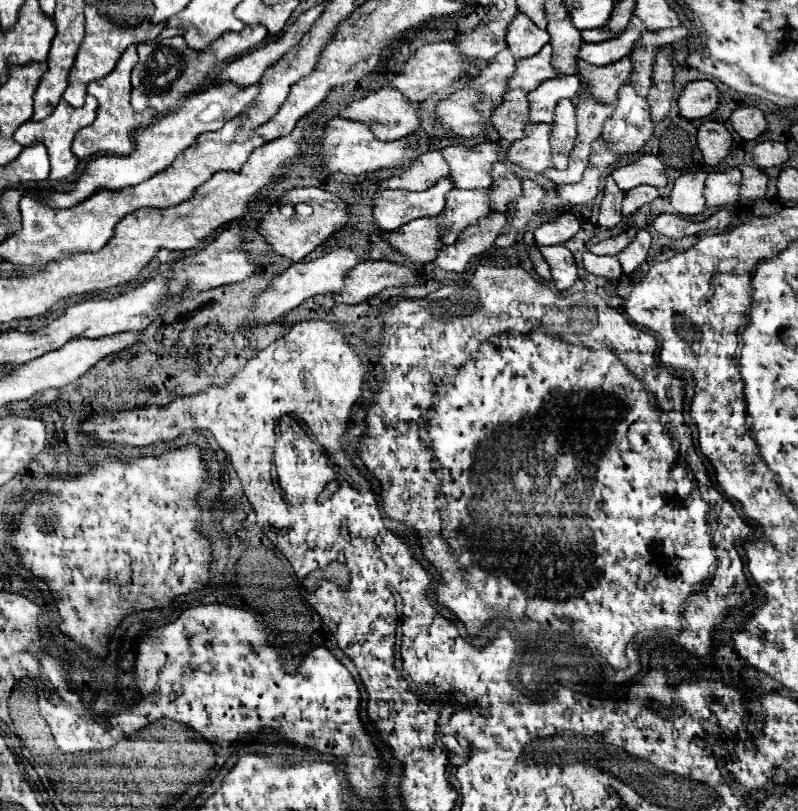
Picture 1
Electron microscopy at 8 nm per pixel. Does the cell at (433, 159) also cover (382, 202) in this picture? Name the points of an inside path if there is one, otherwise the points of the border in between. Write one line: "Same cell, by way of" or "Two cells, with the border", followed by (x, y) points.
Two cells, with the border (383, 189), (404, 189), (405, 191), (421, 192), (435, 185), (437, 181), (440, 181), (441, 179), (444, 179), (445, 177), (449, 176)

